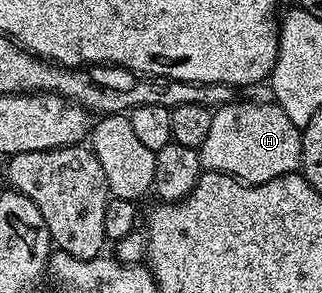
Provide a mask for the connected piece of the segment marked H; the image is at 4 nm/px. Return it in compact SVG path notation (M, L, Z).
M235 100L214 110L212 129L208 132L208 140L200 147L202 164L206 170L215 170L252 186L259 186L268 180L276 180L285 174L293 174L302 164L302 132L296 124L292 124L285 112L273 101L241 102Z

